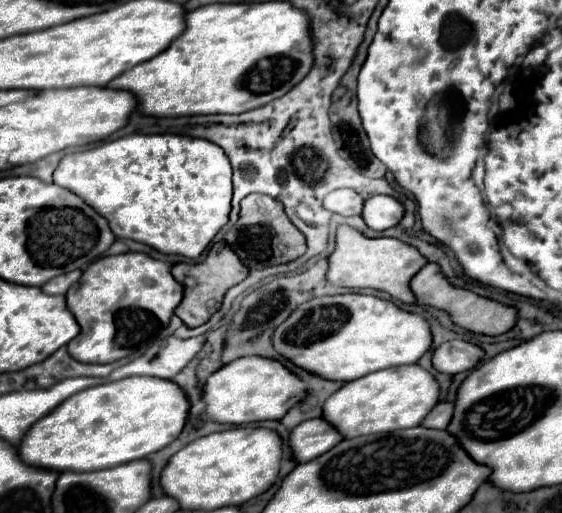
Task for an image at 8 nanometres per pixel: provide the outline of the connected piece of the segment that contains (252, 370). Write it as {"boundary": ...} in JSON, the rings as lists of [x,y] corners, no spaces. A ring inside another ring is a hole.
{"boundary":[[[245,356],[221,366],[207,378],[203,386],[203,412],[213,422],[235,426],[279,420],[301,396],[305,396],[301,380],[281,362],[261,356]]]}

